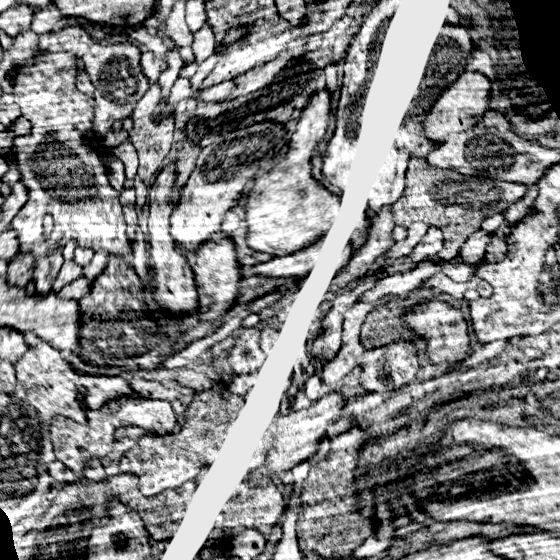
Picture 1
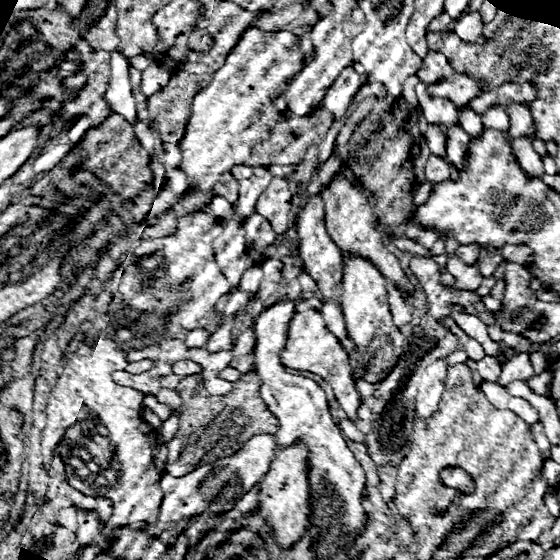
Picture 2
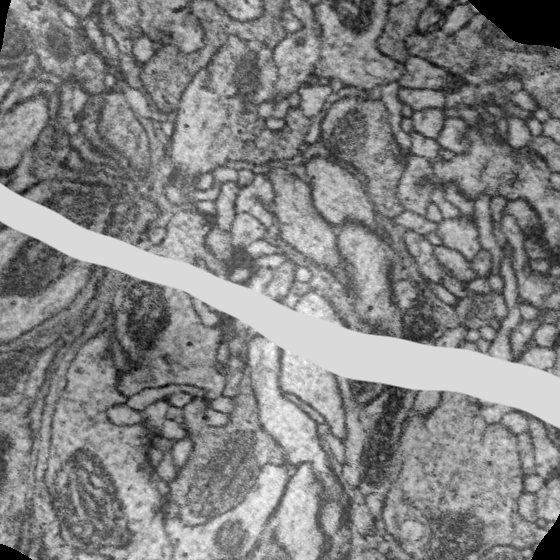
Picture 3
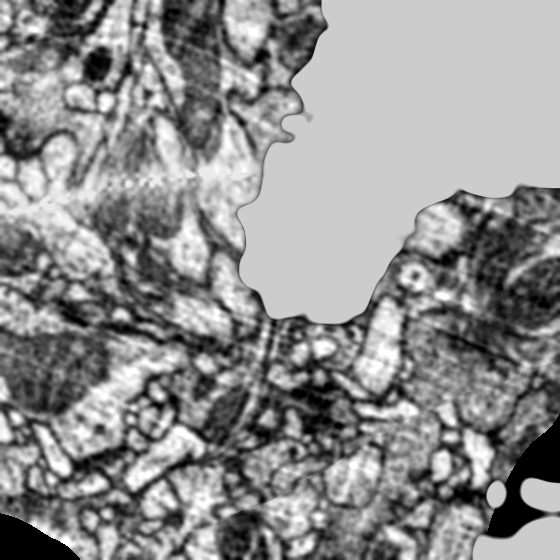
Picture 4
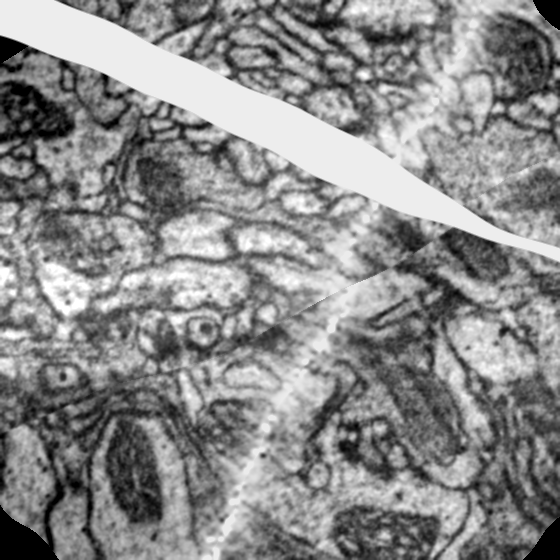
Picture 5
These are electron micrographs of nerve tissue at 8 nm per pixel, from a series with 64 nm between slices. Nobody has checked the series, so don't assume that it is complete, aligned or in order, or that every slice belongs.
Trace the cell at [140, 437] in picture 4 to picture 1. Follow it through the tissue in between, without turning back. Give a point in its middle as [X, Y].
[48, 271]

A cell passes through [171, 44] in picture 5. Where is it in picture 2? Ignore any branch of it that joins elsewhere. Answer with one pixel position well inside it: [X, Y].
[433, 66]

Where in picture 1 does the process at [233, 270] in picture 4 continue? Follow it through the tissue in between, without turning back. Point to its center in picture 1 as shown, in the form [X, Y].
[217, 271]

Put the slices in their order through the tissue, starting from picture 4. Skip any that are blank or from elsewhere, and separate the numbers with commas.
4, 1, 2, 3, 5

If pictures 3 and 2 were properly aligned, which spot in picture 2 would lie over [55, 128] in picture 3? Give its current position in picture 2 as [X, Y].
[50, 149]

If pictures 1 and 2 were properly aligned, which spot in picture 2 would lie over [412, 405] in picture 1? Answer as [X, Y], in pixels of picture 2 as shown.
[92, 278]

